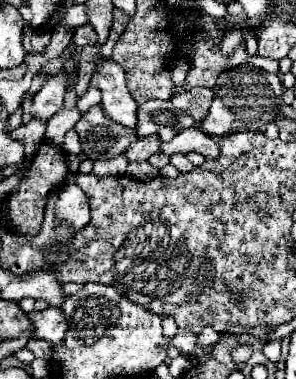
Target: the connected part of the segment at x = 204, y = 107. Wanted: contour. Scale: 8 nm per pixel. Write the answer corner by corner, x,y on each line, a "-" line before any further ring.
193,88
189,92
183,92
175,98
171,98
171,102
173,102
173,106
189,112
193,118
197,118
197,122
201,122
209,114
209,106
213,102
213,92
207,88

